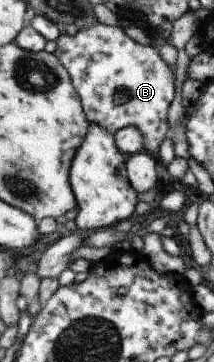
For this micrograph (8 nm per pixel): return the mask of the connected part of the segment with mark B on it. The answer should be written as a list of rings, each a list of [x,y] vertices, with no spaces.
[[[98,23],[93,27],[79,31],[74,36],[64,33],[58,41],[60,48],[57,57],[69,69],[74,86],[84,101],[85,111],[91,123],[101,124],[110,132],[117,134],[129,126],[138,127],[147,140],[147,151],[158,157],[164,137],[170,137],[168,113],[178,95],[178,83],[174,67],[162,57],[156,46],[147,46],[134,41],[121,26],[112,27]]]

